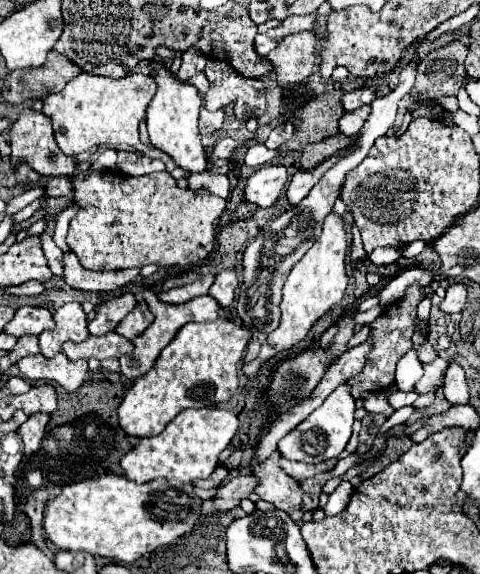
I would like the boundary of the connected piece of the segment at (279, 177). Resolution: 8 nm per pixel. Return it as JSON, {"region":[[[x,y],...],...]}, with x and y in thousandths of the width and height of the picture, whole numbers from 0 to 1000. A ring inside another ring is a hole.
{"region":[[[548,287],[519,308],[510,322],[510,347],[540,361],[565,361],[594,329],[598,315],[602,294],[594,287]]]}

